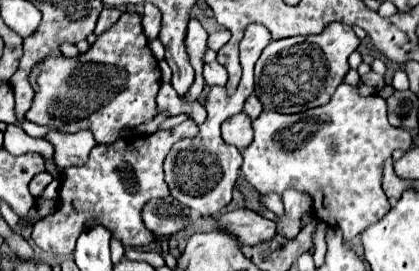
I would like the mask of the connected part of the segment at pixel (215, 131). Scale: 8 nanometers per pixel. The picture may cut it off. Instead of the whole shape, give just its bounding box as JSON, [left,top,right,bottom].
[164,23,270,217]

